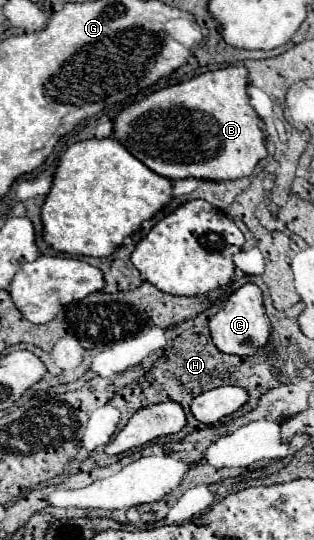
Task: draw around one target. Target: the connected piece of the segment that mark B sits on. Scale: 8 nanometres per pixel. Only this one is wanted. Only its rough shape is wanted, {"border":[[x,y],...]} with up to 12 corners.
{"border":[[247,68],[123,108],[113,140],[169,180],[239,180],[267,156]]}

